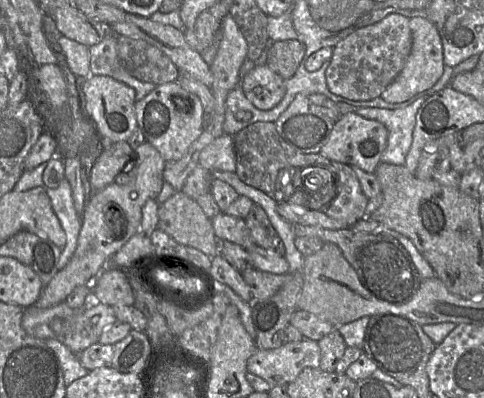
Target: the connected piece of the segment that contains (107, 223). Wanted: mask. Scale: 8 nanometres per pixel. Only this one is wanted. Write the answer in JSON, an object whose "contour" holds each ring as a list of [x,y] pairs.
{"contour":[[[145,142],[135,150],[133,159],[123,169],[123,172],[129,172],[134,168],[134,177],[127,184],[113,182],[94,192],[82,214],[82,227],[73,256],[44,286],[34,304],[36,307],[49,308],[64,302],[76,287],[91,285],[107,266],[111,266],[111,258],[138,231],[146,201],[156,199],[161,192],[166,164],[159,151],[149,142]]]}

